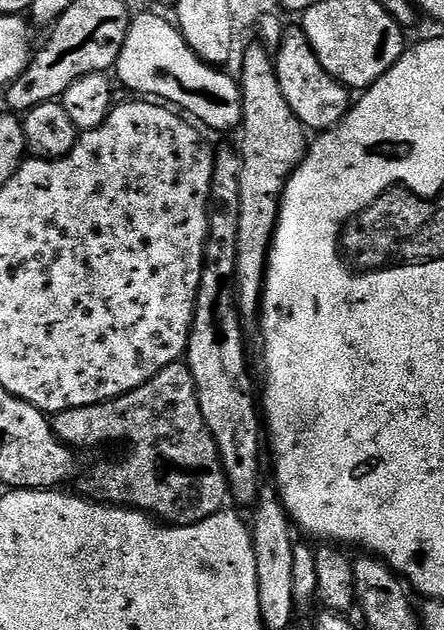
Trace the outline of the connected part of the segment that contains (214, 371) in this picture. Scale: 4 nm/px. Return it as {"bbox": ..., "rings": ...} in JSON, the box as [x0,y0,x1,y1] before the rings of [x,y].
{"bbox":[184,147,264,508],"rings":[[[218,147],[214,152],[214,172],[212,173],[212,189],[210,190],[210,232],[206,238],[206,260],[202,262],[202,276],[200,277],[200,289],[196,297],[196,305],[194,306],[194,320],[192,321],[192,329],[188,337],[188,345],[186,346],[186,354],[184,362],[190,368],[192,379],[196,381],[196,395],[200,401],[200,413],[204,413],[204,425],[208,425],[208,433],[212,433],[212,437],[216,441],[216,449],[220,453],[220,461],[224,465],[224,473],[226,474],[226,482],[228,484],[228,495],[231,500],[234,499],[239,503],[239,508],[249,508],[251,505],[257,504],[260,494],[260,482],[258,478],[262,475],[262,463],[258,458],[261,457],[262,451],[264,455],[264,439],[260,434],[260,407],[256,402],[256,391],[254,395],[254,379],[250,376],[250,371],[246,368],[246,339],[242,336],[243,316],[240,314],[240,308],[236,302],[236,284],[234,282],[234,274],[236,273],[236,241],[240,233],[240,169],[242,168],[242,157],[237,150],[234,151],[230,147]]]}

